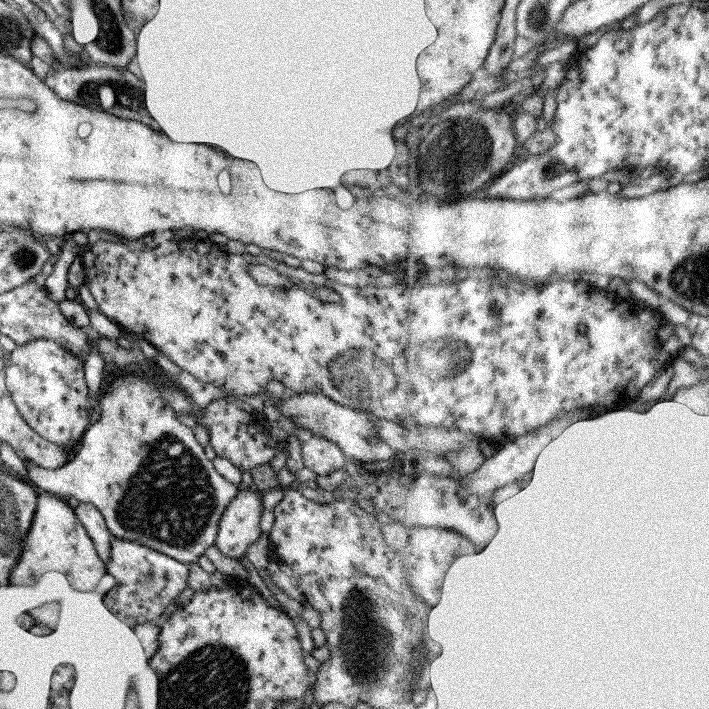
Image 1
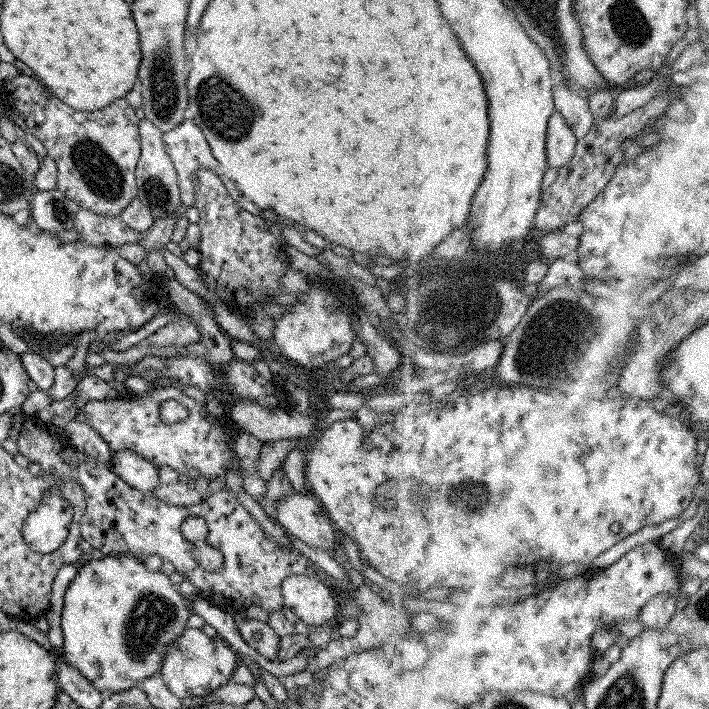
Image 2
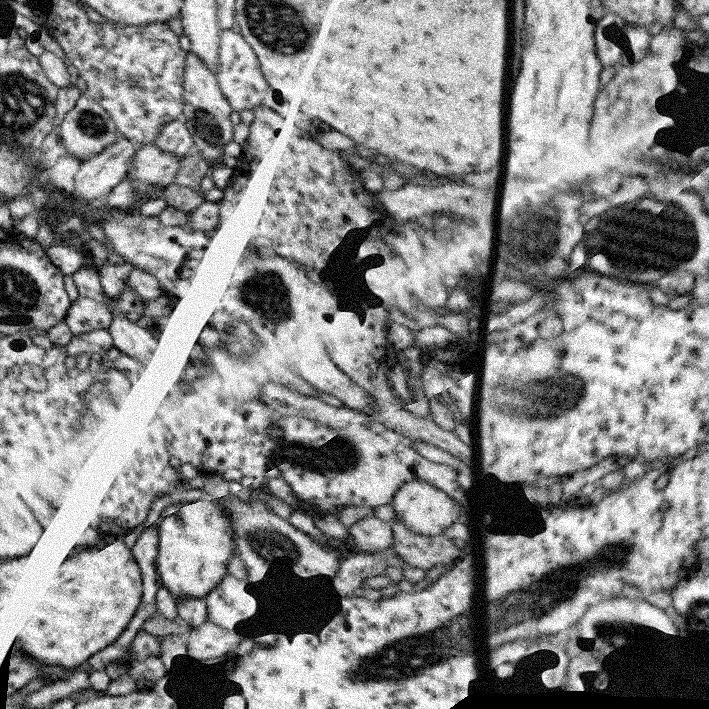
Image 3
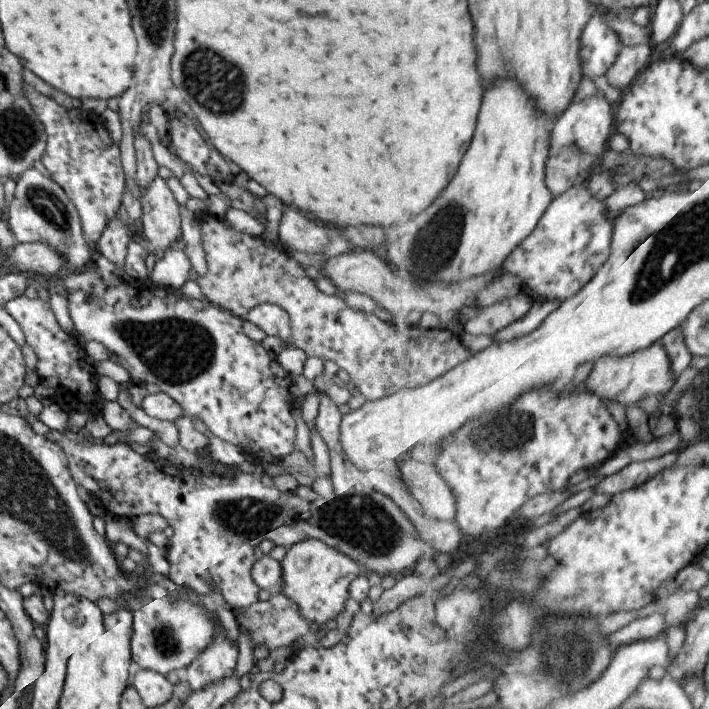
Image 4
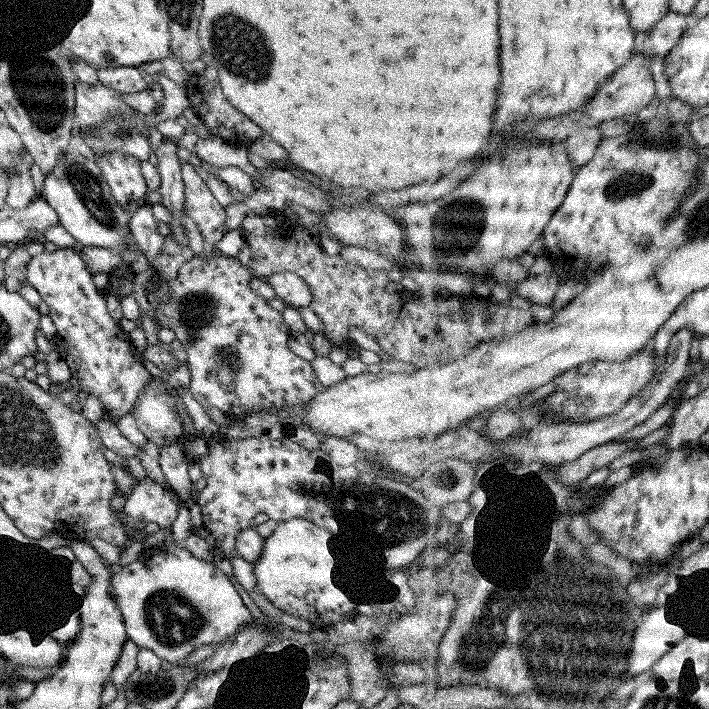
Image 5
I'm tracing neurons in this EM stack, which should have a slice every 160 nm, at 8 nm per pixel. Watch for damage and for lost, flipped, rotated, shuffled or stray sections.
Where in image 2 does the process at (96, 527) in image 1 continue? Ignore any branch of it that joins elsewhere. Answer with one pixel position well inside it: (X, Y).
(77, 686)

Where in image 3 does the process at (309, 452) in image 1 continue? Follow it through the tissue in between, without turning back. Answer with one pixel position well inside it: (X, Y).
(421, 508)

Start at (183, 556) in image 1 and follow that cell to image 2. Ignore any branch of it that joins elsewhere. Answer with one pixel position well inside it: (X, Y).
(117, 619)

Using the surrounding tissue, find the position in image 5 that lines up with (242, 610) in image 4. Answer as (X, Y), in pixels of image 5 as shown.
(244, 592)

